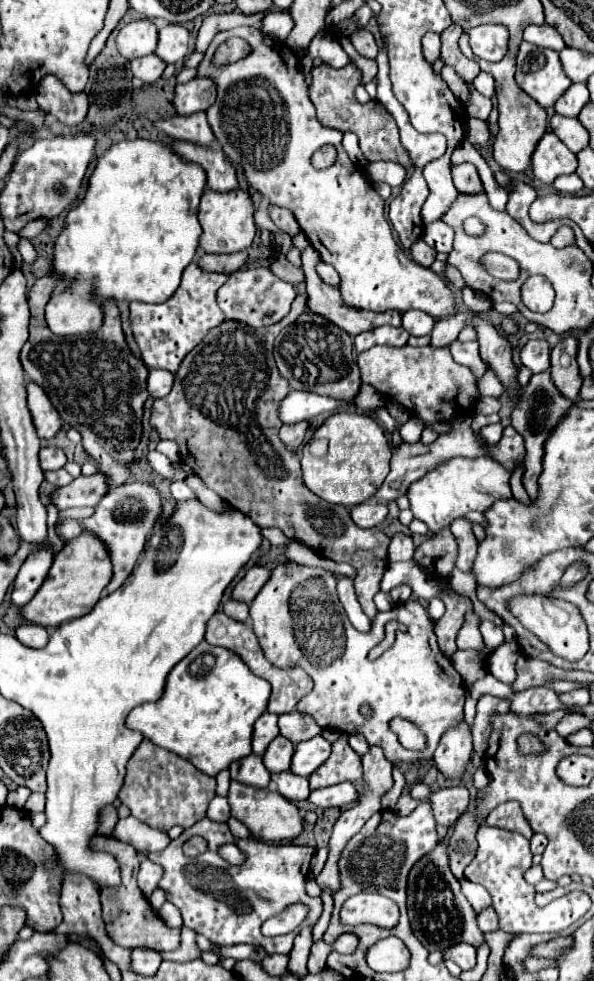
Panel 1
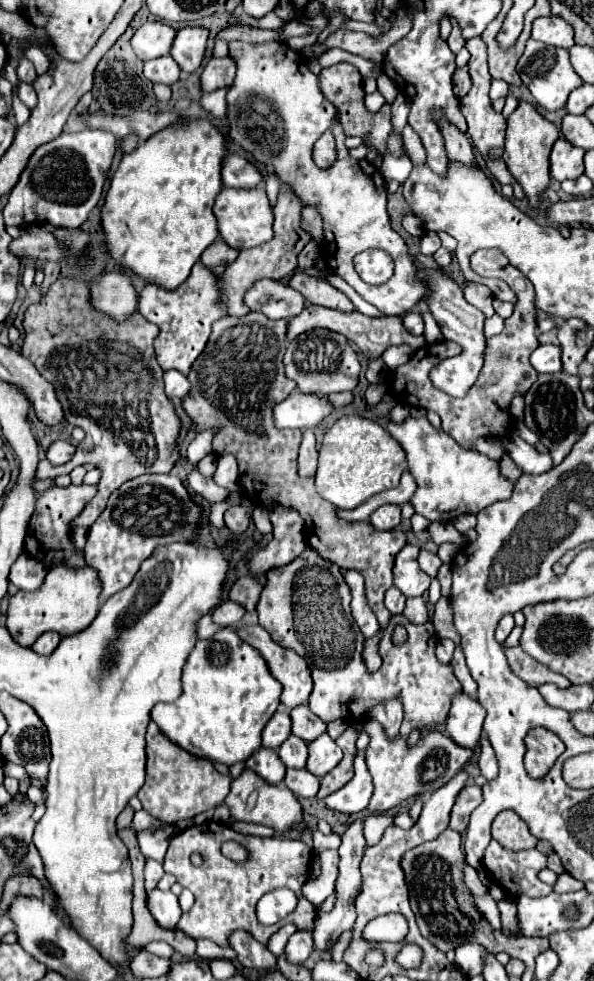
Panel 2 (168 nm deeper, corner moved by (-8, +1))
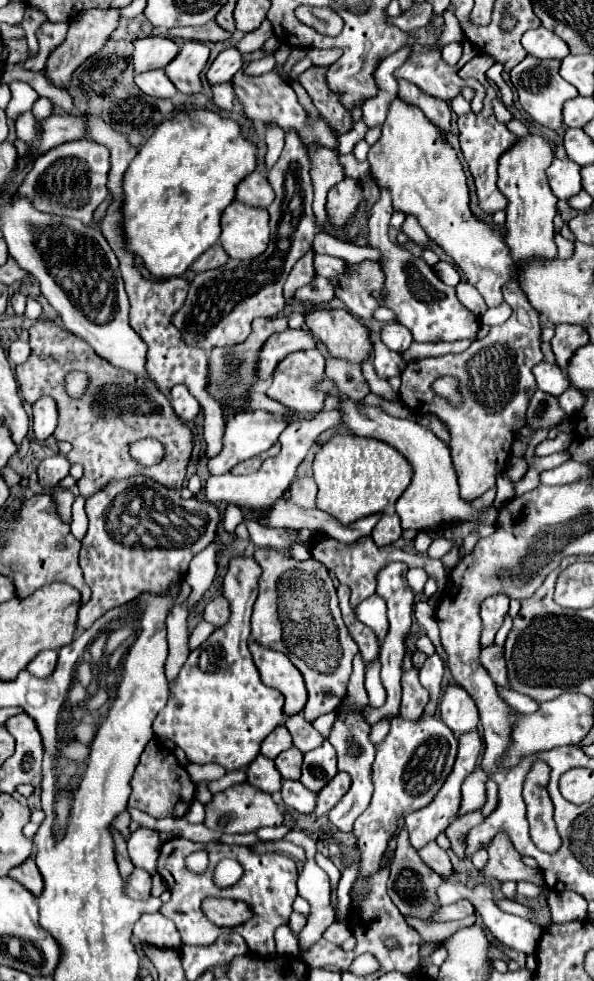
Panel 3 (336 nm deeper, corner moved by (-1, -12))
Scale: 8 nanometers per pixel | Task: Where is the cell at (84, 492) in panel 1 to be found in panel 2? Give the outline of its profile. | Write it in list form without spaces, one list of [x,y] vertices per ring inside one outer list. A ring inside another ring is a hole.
[[[68,485],[68,487],[50,487],[46,489],[36,503],[36,511],[30,519],[30,527],[28,527],[28,535],[24,539],[24,551],[44,563],[46,567],[54,567],[54,565],[64,565],[70,569],[80,569],[86,567],[84,555],[82,551],[72,543],[72,521],[74,517],[86,507],[86,503],[96,495],[96,485]]]

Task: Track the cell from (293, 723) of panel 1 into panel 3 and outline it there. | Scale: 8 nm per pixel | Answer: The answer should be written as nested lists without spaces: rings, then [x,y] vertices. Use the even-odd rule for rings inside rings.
[[[295,714],[295,716],[287,718],[285,728],[293,736],[293,746],[299,748],[303,754],[323,744],[323,736],[303,718],[303,714]]]

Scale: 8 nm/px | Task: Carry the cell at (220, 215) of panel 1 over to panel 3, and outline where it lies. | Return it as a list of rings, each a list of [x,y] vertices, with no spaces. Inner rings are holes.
[[[233,202],[223,210],[221,230],[221,246],[229,258],[255,258],[269,242],[269,214],[265,208]]]

